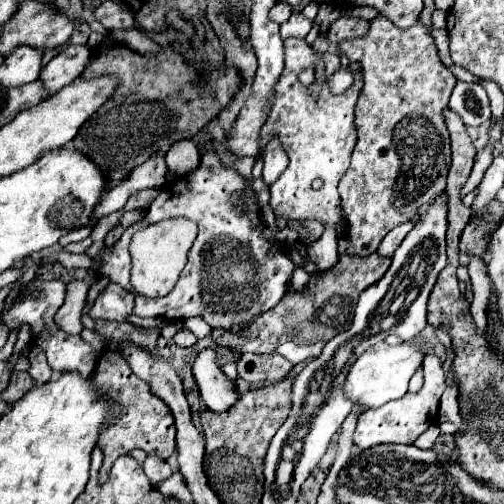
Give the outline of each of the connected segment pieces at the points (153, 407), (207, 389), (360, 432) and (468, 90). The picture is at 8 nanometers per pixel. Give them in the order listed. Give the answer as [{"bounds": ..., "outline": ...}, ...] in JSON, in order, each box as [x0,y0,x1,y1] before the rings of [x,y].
[{"bounds":[93,320,175,480],"outline":[[[95,320],[95,332],[99,336],[103,336],[105,340],[109,340],[109,344],[105,346],[105,350],[97,362],[93,382],[95,382],[97,390],[103,392],[103,398],[113,402],[111,410],[117,412],[117,418],[101,430],[99,442],[97,442],[97,446],[105,454],[103,466],[99,470],[101,480],[105,480],[109,476],[111,464],[119,456],[127,454],[133,448],[145,450],[147,454],[157,454],[159,458],[167,460],[175,450],[175,422],[173,422],[173,414],[171,414],[169,406],[163,404],[163,400],[159,400],[155,394],[151,394],[147,382],[143,382],[141,378],[137,378],[131,372],[131,368],[129,368],[129,364],[121,352],[123,344],[135,344],[135,346],[145,348],[145,350],[157,350],[157,338],[159,338],[157,328],[137,328],[129,322]]]},{"bounds":[193,348,241,412],"outline":[[[205,348],[197,356],[193,364],[193,374],[199,384],[201,398],[211,412],[225,412],[231,406],[235,406],[235,402],[239,402],[241,394],[235,392],[235,382],[231,382],[221,372],[213,348]]]},{"bounds":[355,352,445,450],"outline":[[[427,352],[425,358],[425,384],[419,392],[407,392],[403,398],[387,402],[381,408],[365,410],[357,416],[357,430],[355,430],[355,446],[361,450],[373,448],[377,444],[413,444],[435,420],[439,412],[439,398],[445,390],[445,370],[439,364],[439,356],[435,352]]]},{"bounds":[449,82,491,126],"outline":[[[457,82],[449,108],[457,112],[465,126],[481,126],[485,120],[491,120],[491,108],[489,108],[489,98],[487,92],[481,84],[467,84],[467,82]]]}]

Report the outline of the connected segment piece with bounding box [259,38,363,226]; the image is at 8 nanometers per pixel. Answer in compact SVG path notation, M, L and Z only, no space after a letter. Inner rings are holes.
M287 38L285 40L285 70L275 86L275 102L269 112L265 126L261 128L261 150L265 150L267 142L273 134L279 136L283 150L289 156L287 170L279 176L277 182L271 184L271 208L277 216L285 216L287 220L301 220L311 218L319 222L327 222L331 226L345 224L343 210L339 208L339 194L337 182L349 168L351 150L357 140L357 130L353 126L353 108L357 104L359 90L363 86L361 70L357 64L351 64L355 74L355 84L341 96L333 96L329 92L329 84L311 84L303 86L297 76L303 68L313 68L315 58L323 56L327 66L327 76L339 70L339 56L337 54L319 54L305 40ZM313 180L323 180L319 190L313 190Z

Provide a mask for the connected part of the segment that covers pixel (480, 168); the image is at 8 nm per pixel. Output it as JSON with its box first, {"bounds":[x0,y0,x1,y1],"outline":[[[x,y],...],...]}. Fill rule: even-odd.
{"bounds":[461,146,493,196],"outline":[[[491,146],[485,148],[485,150],[481,150],[481,152],[477,152],[475,164],[473,164],[473,170],[471,170],[471,176],[469,176],[467,184],[461,188],[461,196],[465,196],[467,192],[471,192],[471,190],[475,190],[475,188],[479,186],[479,182],[481,182],[485,170],[489,168],[489,164],[491,164],[491,160],[493,160],[493,154],[491,154],[491,152],[493,152]]]}

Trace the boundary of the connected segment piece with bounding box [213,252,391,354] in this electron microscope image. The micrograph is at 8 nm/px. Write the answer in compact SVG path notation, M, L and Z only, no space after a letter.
M373 252L371 256L365 258L357 258L357 256L347 256L341 254L341 262L333 268L327 270L323 276L313 276L311 282L305 288L305 294L295 292L293 288L287 290L283 302L279 302L275 308L267 310L265 314L261 314L247 330L245 334L231 334L227 330L213 330L213 340L219 346L227 346L231 350L237 352L253 352L253 354L273 354L275 348L283 342L295 342L295 344L315 344L315 342L329 342L333 336L349 330L351 322L353 322L353 312L355 312L355 302L359 300L359 294L369 288L371 284L375 284L379 278L383 278L383 274L389 270L391 266L391 258L383 258L377 252Z

